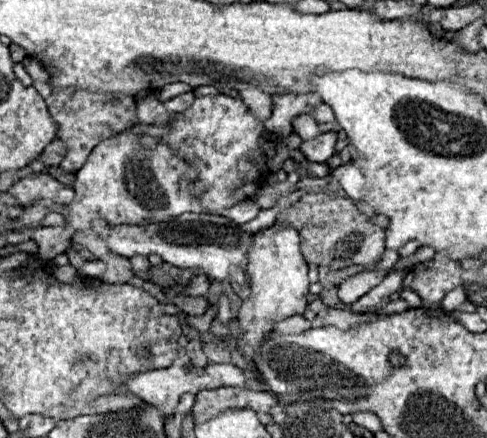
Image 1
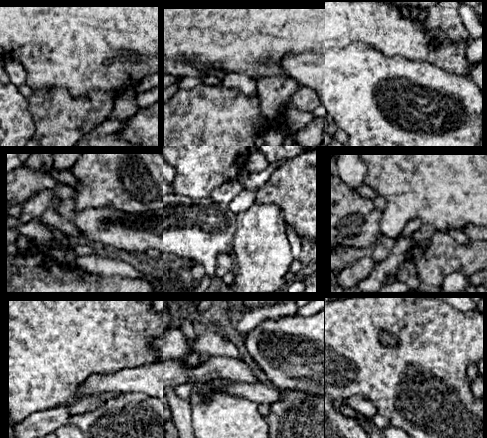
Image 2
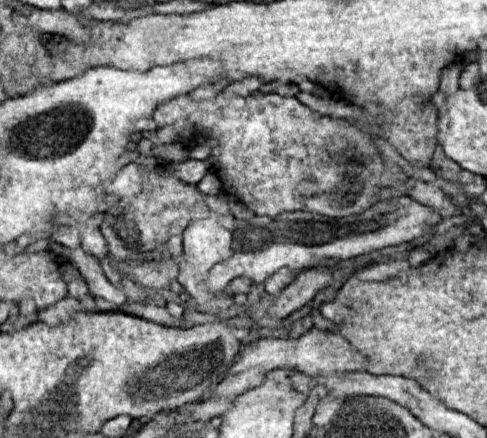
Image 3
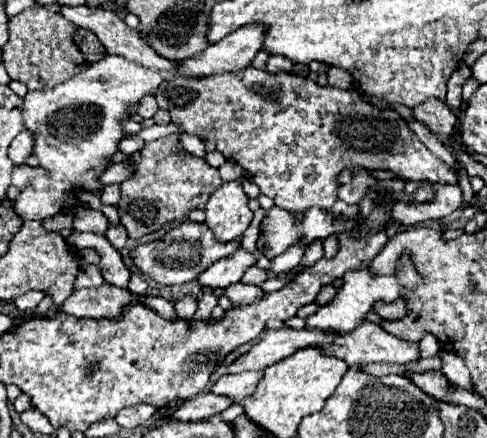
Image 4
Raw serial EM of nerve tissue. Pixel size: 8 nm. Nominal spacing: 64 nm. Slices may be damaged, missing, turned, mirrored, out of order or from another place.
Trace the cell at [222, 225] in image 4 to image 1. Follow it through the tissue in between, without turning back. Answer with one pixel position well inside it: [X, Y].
[278, 280]

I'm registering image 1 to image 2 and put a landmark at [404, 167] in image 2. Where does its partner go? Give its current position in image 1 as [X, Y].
[410, 184]

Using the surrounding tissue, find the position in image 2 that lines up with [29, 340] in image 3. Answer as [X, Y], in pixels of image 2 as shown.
[447, 319]

